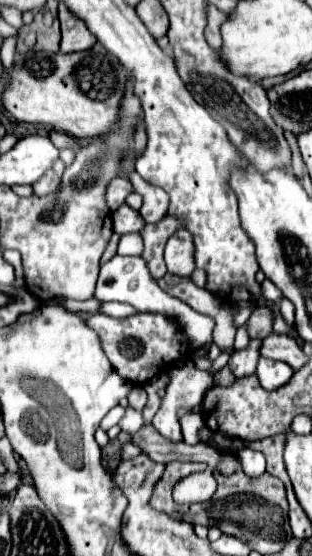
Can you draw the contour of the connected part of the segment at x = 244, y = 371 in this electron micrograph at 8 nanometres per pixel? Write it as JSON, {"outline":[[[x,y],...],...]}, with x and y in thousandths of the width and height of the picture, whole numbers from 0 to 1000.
{"outline":[[[804,612],[798,626],[747,633],[747,640],[728,651],[728,662],[753,673],[753,680],[779,680],[817,669],[817,655],[830,647],[830,612]]]}

